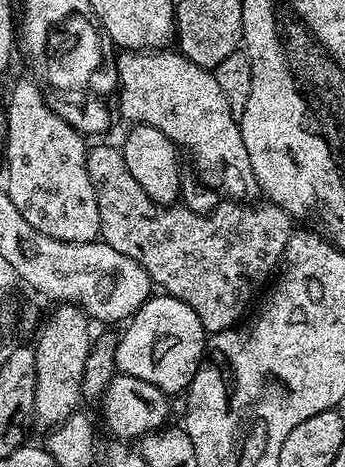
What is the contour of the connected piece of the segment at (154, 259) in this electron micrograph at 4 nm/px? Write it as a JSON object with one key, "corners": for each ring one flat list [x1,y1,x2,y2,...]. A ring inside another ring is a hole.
{"corners":[[92,143,87,149,86,166,93,194,97,194,102,243,133,258,149,274,152,285,160,284,166,295,191,307,208,333,238,325,251,295,272,279,280,263,293,231,287,212,270,202,254,206,221,202,209,215,202,216,182,206,153,204,129,174,116,145]]}

